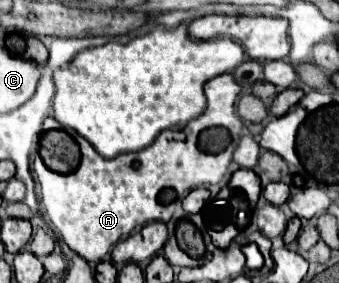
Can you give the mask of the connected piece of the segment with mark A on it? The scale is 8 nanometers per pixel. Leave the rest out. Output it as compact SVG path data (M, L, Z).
M218 75L204 85L204 91L206 91L208 105L206 105L206 111L200 117L192 119L180 131L162 131L152 145L148 145L148 147L144 147L136 153L122 153L114 159L104 159L82 135L72 131L72 137L76 139L81 153L80 165L78 165L76 171L62 175L62 173L48 169L48 167L42 167L42 161L32 163L34 175L40 183L44 217L48 217L48 221L54 225L54 231L58 235L62 235L64 243L74 253L78 253L86 261L94 261L94 263L102 261L110 253L110 249L120 239L128 237L138 225L144 225L144 223L150 223L150 221L164 221L166 223L172 217L172 211L178 205L178 201L182 201L192 189L218 183L224 177L224 173L226 173L226 169L232 161L234 149L228 147L228 149L224 149L216 155L214 153L202 153L198 149L198 135L208 127L224 127L232 135L234 143L240 139L242 121L240 121L240 117L236 115L236 109L234 109L236 99L240 95L240 85L234 81L232 75Z

